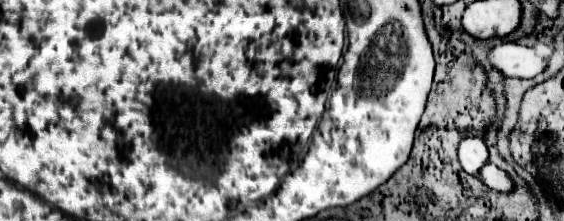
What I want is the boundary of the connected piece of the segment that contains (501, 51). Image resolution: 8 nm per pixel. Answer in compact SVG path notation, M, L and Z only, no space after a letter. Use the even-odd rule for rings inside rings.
M504 43L490 51L490 61L506 77L532 79L546 71L548 59L536 55L534 49L518 43Z

